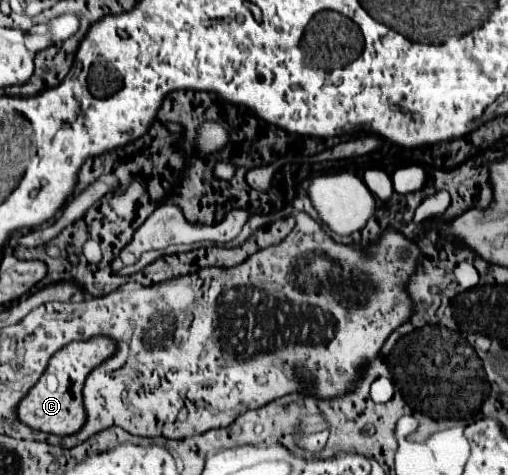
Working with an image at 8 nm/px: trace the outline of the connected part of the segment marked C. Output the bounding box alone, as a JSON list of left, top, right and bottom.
[17,337,115,435]

